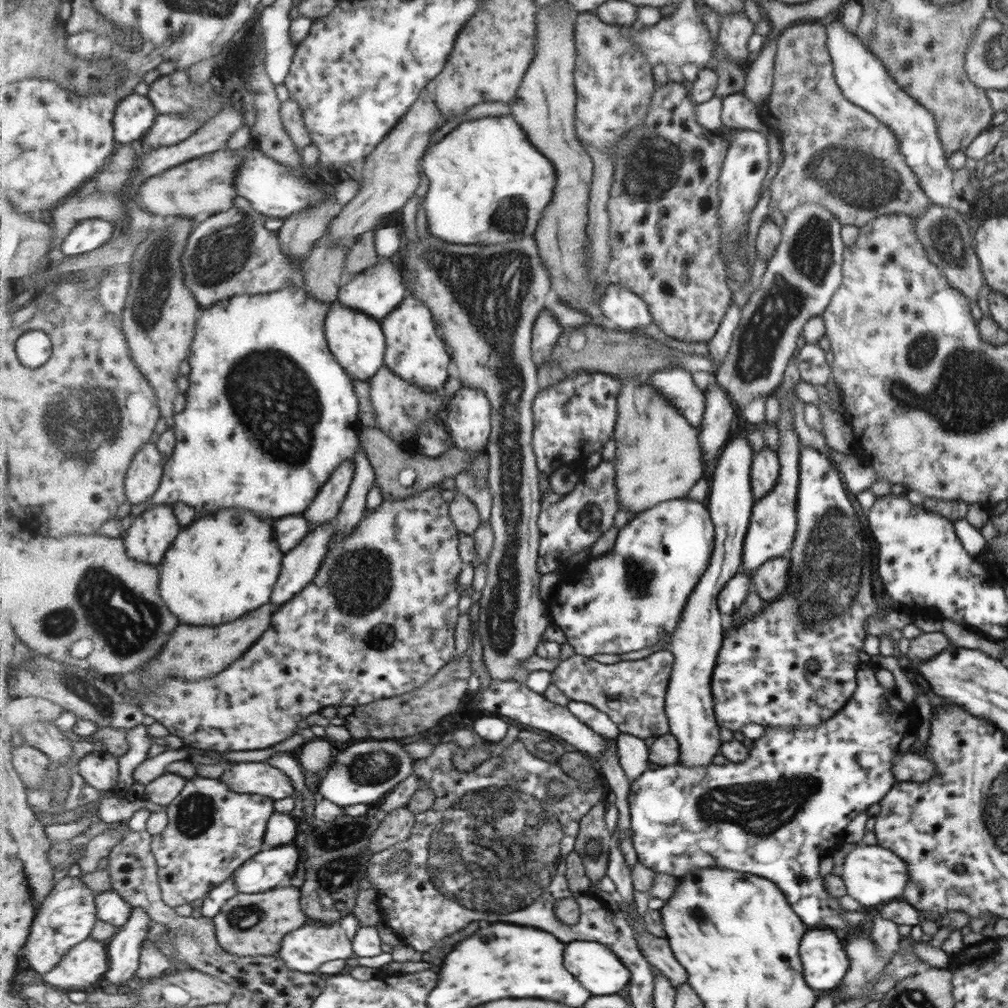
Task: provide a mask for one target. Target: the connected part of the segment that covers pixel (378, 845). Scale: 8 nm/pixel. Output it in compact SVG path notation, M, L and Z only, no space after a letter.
M409 807L393 809L386 813L380 822L377 832L369 843L369 850L373 853L381 852L398 842L407 840L416 823L416 814Z

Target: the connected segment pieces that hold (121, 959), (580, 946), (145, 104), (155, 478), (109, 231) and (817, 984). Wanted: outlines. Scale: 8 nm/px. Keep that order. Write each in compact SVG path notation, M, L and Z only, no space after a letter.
M134 908L127 924L108 943L110 967L105 977L110 984L124 985L136 978L143 941L147 939L150 926L151 916L143 908Z
M579 941L565 948L565 968L595 996L621 992L632 980L630 968L607 944Z
M148 95L126 96L116 108L114 131L119 143L141 143L156 123L159 112Z
M147 443L137 453L126 476L126 496L131 505L153 498L163 478L163 466L165 459L155 443Z
M102 218L85 219L78 222L59 247L63 254L85 254L109 243L115 232L115 224Z
M810 928L809 932L805 932L805 940L801 940L801 958L800 963L805 964L805 980L809 980L809 988L817 991L833 990L833 986L837 986L844 978L847 970L848 956L843 952L841 942L837 940L837 936L833 932L827 930L817 930Z

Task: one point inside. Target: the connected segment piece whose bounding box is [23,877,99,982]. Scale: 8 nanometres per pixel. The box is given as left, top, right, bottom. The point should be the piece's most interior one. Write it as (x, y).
(68, 916)

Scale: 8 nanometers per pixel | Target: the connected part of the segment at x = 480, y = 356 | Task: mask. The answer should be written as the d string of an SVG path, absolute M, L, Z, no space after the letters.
M428 229L429 234L426 237L421 237L415 242L415 240L407 239L407 254L405 256L405 263L412 264L412 268L416 272L416 285L409 290L409 295L419 300L422 300L432 312L433 318L443 326L445 330L445 342L449 344L447 348L449 352L453 354L452 360L457 362L455 368L459 368L458 373L460 382L465 387L473 389L481 389L487 394L490 404L492 405L492 438L488 442L485 450L490 457L490 475L488 476L488 484L490 485L490 491L493 495L492 504L492 517L491 526L495 532L495 542L492 553L488 560L487 572L486 572L486 584L482 590L482 597L479 600L479 616L478 616L478 634L480 636L480 642L483 644L483 660L485 662L485 668L489 673L492 681L508 681L512 680L527 684L529 674L531 671L525 669L522 664L530 657L537 655L537 647L540 646L542 636L545 634L547 628L549 628L549 622L551 622L551 611L552 609L547 608L543 598L540 596L540 582L542 574L538 568L538 560L540 559L540 542L541 542L541 531L539 528L540 514L542 509L546 506L542 503L542 495L539 491L539 473L541 473L540 466L537 461L536 450L533 446L533 436L536 420L534 417L534 404L536 397L539 393L539 382L537 382L537 364L533 358L532 349L532 338L534 335L534 324L536 323L537 317L540 312L545 308L547 304L547 294L552 289L552 280L548 268L544 265L544 261L540 255L540 248L538 247L537 241L533 236L527 236L521 241L506 242L505 244L493 244L493 245L460 245L453 244L449 241L443 240L441 237L434 235Z

